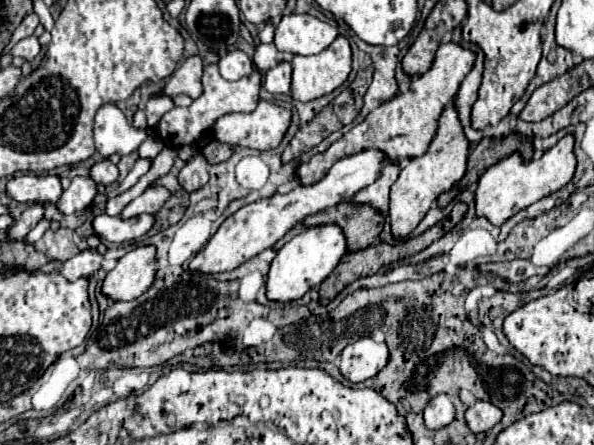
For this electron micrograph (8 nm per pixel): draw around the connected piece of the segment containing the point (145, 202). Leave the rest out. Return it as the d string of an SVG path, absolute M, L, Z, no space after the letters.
M153 183L151 187L147 187L147 191L143 195L139 195L137 199L133 199L123 211L121 211L121 219L131 219L131 217L137 217L141 213L151 213L155 215L163 203L169 199L169 191L163 187L163 185L157 185Z

